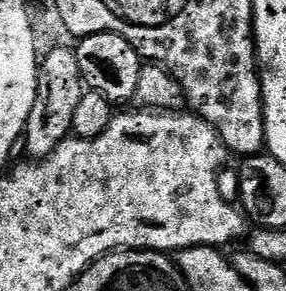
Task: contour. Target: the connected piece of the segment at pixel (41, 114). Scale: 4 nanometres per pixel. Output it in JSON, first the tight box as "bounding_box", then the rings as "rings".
{"bounding_box":[25,48,85,161],"rings":[[[55,48],[48,56],[44,55],[39,61],[39,77],[37,78],[37,98],[33,98],[33,110],[29,110],[25,137],[26,155],[32,161],[43,160],[62,140],[72,135],[73,113],[77,110],[77,102],[81,102],[85,85],[83,75],[77,66],[74,51],[68,48]]]}

